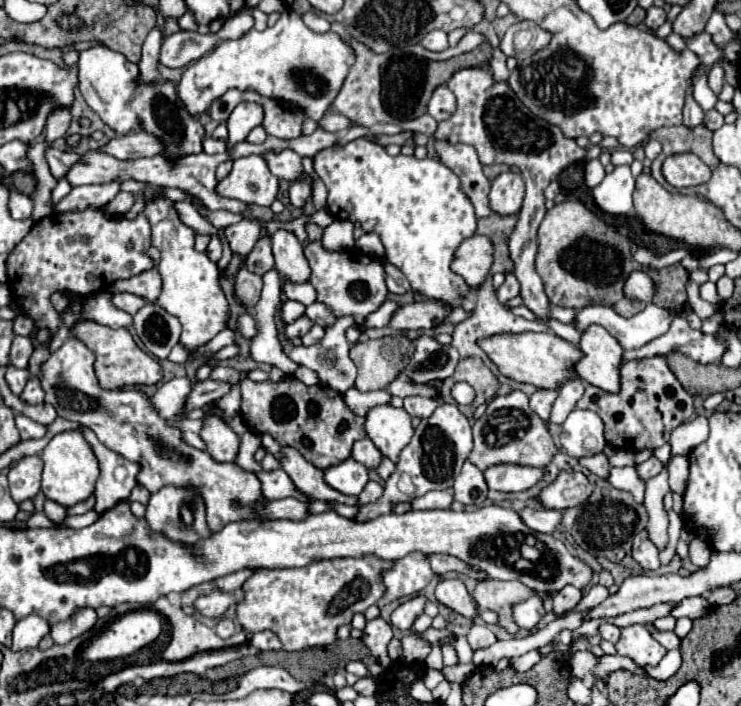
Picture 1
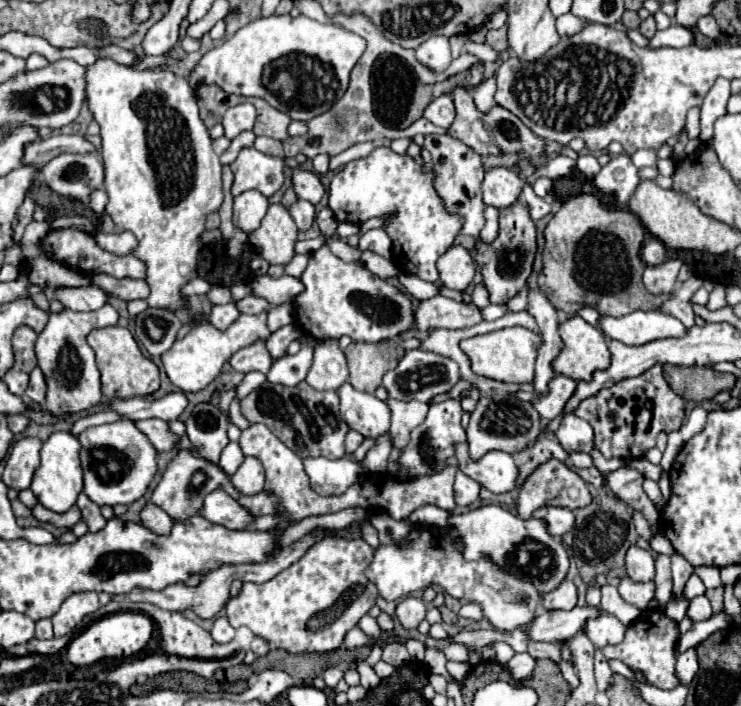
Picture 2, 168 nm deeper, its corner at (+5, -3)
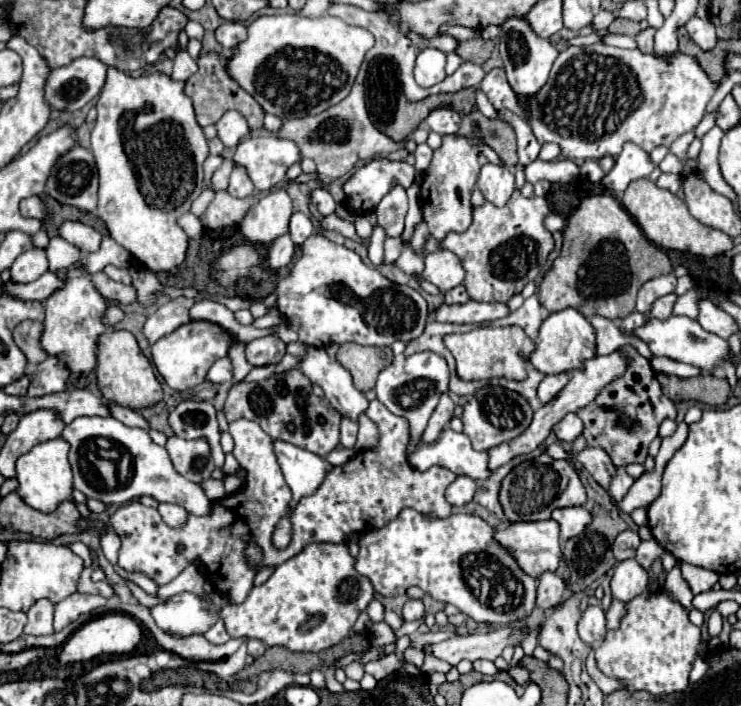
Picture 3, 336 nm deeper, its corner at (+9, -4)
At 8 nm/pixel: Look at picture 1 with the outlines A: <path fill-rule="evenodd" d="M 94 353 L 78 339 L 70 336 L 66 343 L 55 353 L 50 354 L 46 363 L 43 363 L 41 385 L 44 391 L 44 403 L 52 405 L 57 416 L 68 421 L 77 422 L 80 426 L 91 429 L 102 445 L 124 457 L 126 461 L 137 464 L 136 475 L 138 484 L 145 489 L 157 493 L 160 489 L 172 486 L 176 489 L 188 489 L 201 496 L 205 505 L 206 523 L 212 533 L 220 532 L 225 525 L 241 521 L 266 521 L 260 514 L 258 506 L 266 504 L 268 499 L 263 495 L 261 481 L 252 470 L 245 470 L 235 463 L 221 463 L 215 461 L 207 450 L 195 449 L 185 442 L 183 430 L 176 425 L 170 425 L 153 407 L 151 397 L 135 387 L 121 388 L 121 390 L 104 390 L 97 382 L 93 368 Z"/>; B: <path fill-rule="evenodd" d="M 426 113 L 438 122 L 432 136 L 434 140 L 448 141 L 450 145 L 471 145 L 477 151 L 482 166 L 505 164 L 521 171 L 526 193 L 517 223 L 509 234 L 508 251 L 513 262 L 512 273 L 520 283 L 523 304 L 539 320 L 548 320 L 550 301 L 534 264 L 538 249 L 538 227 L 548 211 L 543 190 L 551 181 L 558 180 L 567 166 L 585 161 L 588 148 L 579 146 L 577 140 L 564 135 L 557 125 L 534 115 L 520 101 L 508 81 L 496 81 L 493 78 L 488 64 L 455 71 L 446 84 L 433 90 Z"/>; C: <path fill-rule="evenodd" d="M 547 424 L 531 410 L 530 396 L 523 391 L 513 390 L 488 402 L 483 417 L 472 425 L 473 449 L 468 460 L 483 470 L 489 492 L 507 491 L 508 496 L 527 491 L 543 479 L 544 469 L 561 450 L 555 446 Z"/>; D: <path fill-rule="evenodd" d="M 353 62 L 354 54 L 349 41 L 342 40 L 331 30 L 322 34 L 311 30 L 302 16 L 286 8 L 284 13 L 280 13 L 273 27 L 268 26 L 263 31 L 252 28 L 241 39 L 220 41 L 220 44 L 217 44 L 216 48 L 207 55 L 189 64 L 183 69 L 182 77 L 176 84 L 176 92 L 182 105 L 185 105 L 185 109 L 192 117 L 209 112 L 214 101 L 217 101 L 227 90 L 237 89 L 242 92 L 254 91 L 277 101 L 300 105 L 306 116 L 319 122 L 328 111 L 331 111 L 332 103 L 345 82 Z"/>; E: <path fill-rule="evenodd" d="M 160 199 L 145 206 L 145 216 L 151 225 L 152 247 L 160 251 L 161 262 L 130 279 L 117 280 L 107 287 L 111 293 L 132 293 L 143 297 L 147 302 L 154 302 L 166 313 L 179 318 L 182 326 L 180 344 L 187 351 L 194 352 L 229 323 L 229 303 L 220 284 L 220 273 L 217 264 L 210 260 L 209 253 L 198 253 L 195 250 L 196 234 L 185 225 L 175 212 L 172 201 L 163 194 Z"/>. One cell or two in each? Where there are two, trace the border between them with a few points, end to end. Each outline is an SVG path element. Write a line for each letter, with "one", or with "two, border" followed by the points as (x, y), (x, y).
A: one
B: two, border (447, 84), (455, 98), (455, 109), (448, 118), (438, 122)
C: two, border (543, 469), (537, 466), (518, 464), (494, 464), (484, 472)
D: one
E: two, border (157, 266), (156, 269), (162, 279), (162, 285), (155, 302)

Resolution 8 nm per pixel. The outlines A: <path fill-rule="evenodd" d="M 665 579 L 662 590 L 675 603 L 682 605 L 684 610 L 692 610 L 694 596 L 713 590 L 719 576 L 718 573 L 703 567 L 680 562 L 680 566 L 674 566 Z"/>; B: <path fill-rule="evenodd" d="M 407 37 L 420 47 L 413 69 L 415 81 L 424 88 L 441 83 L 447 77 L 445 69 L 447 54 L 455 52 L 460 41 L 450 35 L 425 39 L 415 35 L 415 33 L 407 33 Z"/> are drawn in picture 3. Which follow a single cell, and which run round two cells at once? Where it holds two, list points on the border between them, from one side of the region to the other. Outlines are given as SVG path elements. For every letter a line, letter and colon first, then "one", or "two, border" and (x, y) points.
A: two, border (679, 566), (681, 576), (695, 595)
B: two, border (420, 47), (422, 45), (433, 46), (446, 54)

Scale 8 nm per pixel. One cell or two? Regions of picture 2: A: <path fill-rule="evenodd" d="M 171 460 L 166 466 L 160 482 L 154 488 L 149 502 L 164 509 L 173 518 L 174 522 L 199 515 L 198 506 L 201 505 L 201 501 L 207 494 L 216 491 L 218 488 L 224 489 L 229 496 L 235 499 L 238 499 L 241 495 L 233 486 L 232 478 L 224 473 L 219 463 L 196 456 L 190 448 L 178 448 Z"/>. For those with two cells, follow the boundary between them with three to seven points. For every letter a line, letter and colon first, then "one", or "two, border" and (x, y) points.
A: one

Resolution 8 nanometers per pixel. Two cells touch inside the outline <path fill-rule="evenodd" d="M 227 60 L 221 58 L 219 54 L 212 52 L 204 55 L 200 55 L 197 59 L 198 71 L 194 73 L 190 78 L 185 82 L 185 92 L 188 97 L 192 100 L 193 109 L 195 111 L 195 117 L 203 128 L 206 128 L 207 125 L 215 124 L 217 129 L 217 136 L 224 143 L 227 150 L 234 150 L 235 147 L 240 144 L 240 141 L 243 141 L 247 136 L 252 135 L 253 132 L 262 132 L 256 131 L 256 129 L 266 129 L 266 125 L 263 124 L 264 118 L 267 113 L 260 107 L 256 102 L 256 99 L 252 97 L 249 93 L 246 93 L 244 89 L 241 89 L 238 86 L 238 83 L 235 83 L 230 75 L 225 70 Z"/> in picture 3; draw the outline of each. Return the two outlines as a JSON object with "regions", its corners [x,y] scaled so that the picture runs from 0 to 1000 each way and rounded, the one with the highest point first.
{"regions":[[[[290,74],[271,76],[269,84],[266,84],[267,101],[250,116],[250,130],[259,142],[267,176],[278,181],[279,177],[287,177],[294,173],[302,160],[318,156],[325,160],[325,164],[331,166],[340,187],[354,187],[345,186],[345,183],[359,183],[360,178],[355,176],[355,171],[360,160],[351,152],[343,137],[332,132],[329,126],[321,122],[321,118],[317,118],[310,110],[310,106],[304,99],[305,89],[306,85],[298,82]]],[[[312,156],[290,174],[293,183],[293,193],[302,203],[306,212],[316,212],[333,193],[340,191],[340,184],[331,170],[329,164],[318,156]]]]}

